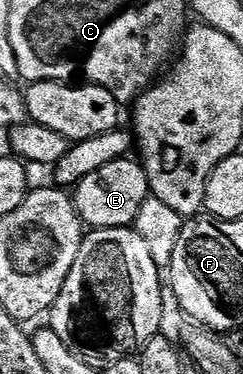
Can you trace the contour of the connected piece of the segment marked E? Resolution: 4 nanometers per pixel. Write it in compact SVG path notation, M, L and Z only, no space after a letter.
M122 159L107 163L107 167L99 167L99 171L87 175L87 179L75 187L72 198L78 215L90 230L123 229L136 222L139 207L143 207L150 195L144 164L137 159Z

